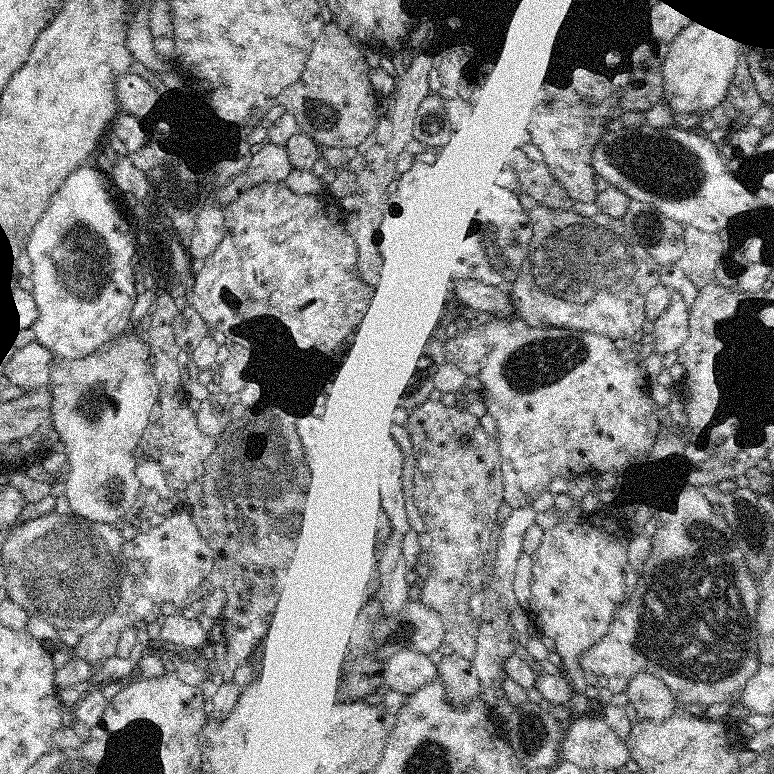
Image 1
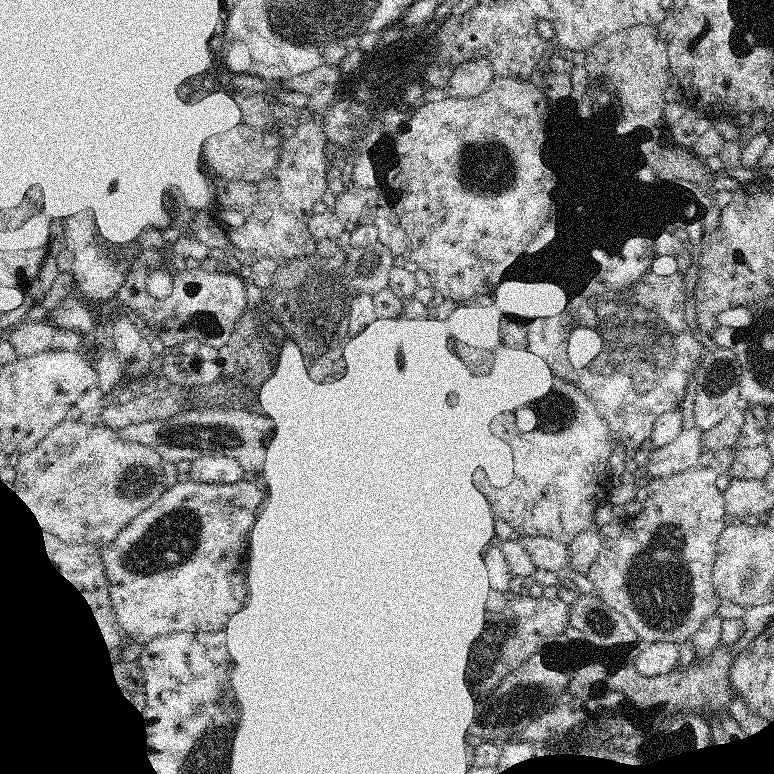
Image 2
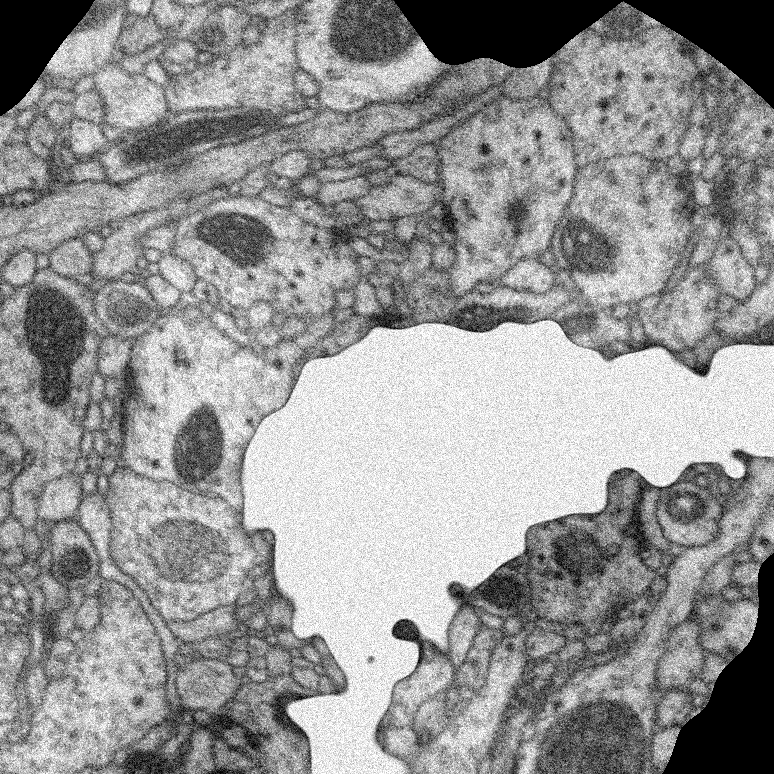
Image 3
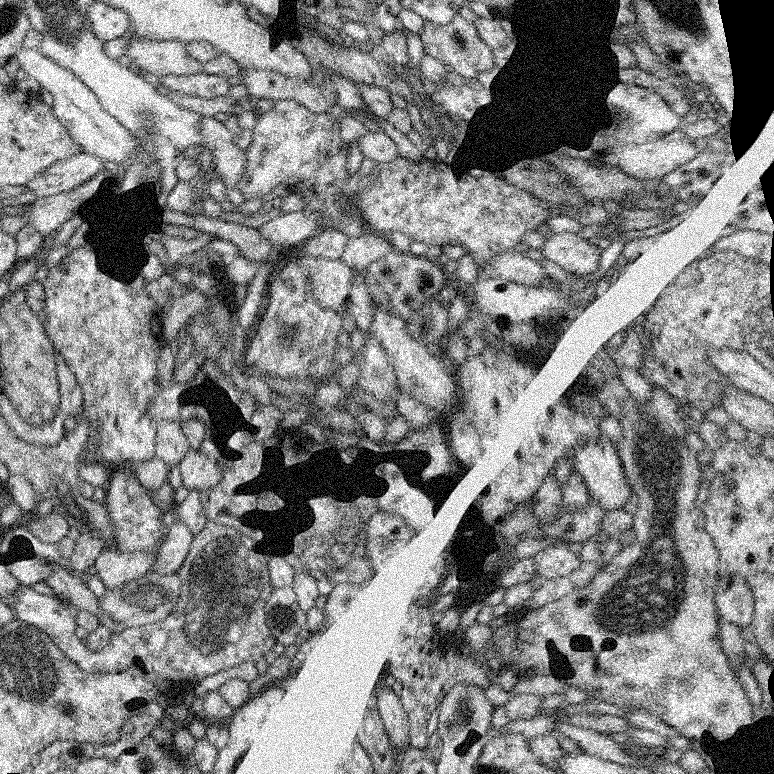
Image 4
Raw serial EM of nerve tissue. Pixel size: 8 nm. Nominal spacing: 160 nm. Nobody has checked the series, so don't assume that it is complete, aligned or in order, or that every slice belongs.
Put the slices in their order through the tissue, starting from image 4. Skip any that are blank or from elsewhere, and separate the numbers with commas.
4, 3, 2, 1

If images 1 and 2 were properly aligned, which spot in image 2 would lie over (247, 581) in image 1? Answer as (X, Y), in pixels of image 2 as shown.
(230, 371)

